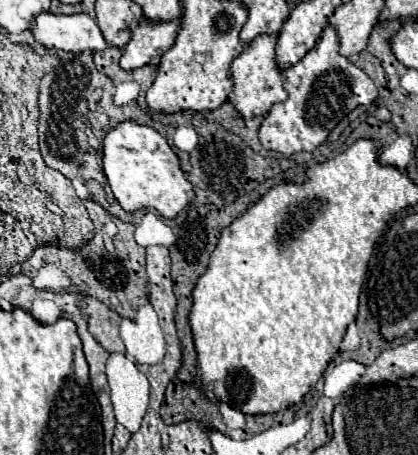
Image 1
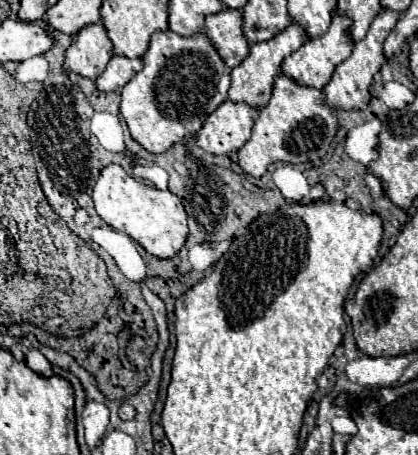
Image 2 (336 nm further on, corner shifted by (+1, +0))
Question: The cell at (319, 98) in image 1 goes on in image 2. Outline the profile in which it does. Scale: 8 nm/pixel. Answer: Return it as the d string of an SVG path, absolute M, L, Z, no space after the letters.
M279 74L269 104L259 110L251 138L239 150L239 166L251 176L263 176L267 166L273 162L301 164L321 160L331 148L337 128L335 110L327 106L323 90L303 86L287 74Z

